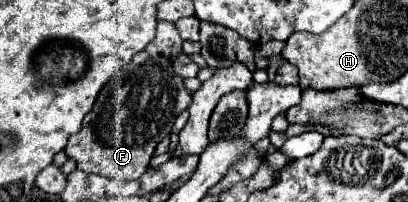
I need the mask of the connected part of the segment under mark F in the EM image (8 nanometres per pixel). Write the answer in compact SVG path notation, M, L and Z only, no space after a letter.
M169 21L157 23L155 39L137 53L97 95L93 109L85 115L79 133L69 137L67 157L77 161L77 169L101 177L139 179L153 157L155 147L171 133L179 113L183 113L193 95L185 89L183 77L173 71L173 61L181 55L181 35Z

